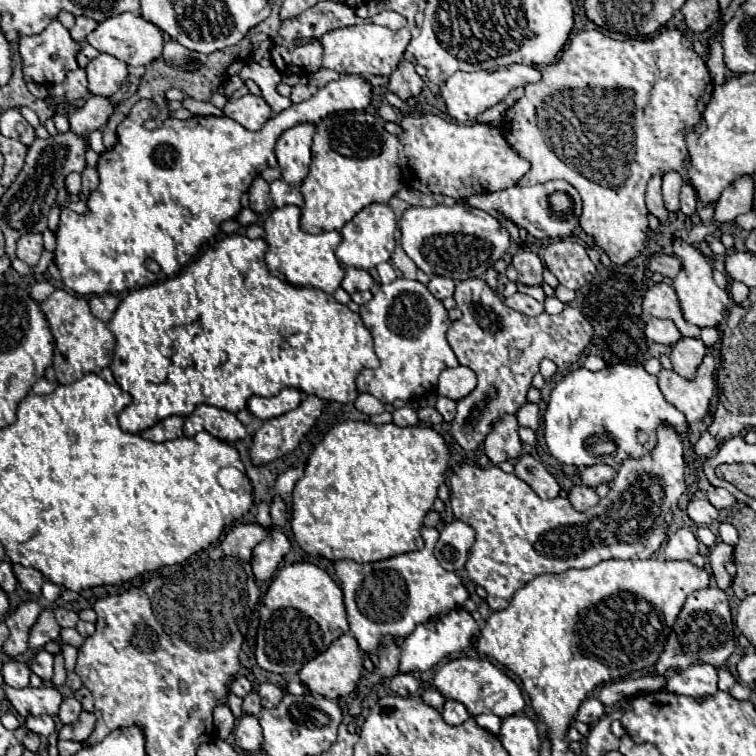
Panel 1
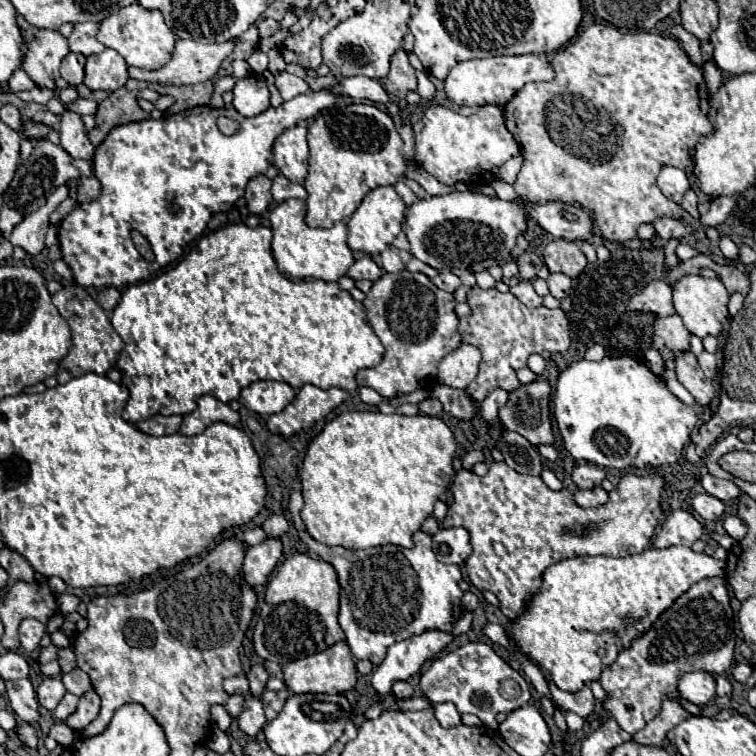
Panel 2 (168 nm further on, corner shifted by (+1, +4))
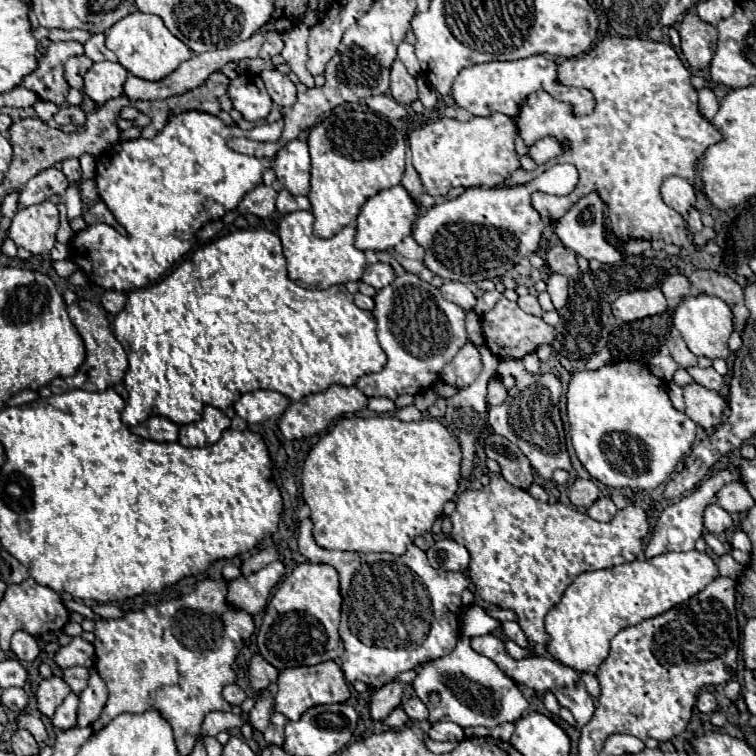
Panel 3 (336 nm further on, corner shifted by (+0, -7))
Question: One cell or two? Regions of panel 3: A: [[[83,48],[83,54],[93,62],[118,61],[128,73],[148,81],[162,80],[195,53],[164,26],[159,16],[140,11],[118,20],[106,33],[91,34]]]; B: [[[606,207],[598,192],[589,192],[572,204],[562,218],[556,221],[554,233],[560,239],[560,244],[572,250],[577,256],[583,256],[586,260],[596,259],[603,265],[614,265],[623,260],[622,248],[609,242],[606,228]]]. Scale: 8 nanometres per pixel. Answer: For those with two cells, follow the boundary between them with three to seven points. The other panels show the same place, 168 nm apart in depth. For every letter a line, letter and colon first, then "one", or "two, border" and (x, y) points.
A: two, border (105, 33), (104, 43), (117, 60)
B: one

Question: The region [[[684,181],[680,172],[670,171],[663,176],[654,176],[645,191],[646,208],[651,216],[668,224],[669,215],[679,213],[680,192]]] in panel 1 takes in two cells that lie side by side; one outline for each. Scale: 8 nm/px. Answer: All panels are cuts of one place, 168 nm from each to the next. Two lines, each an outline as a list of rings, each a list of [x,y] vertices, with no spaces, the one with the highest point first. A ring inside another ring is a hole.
[[[670,171],[661,176],[661,178],[661,192],[666,210],[668,210],[670,215],[679,213],[681,187],[685,184],[680,172]]]
[[[654,176],[651,181],[647,183],[645,191],[646,208],[651,216],[661,220],[661,224],[668,224],[669,212],[664,206],[663,196],[661,192],[662,178],[661,176]]]

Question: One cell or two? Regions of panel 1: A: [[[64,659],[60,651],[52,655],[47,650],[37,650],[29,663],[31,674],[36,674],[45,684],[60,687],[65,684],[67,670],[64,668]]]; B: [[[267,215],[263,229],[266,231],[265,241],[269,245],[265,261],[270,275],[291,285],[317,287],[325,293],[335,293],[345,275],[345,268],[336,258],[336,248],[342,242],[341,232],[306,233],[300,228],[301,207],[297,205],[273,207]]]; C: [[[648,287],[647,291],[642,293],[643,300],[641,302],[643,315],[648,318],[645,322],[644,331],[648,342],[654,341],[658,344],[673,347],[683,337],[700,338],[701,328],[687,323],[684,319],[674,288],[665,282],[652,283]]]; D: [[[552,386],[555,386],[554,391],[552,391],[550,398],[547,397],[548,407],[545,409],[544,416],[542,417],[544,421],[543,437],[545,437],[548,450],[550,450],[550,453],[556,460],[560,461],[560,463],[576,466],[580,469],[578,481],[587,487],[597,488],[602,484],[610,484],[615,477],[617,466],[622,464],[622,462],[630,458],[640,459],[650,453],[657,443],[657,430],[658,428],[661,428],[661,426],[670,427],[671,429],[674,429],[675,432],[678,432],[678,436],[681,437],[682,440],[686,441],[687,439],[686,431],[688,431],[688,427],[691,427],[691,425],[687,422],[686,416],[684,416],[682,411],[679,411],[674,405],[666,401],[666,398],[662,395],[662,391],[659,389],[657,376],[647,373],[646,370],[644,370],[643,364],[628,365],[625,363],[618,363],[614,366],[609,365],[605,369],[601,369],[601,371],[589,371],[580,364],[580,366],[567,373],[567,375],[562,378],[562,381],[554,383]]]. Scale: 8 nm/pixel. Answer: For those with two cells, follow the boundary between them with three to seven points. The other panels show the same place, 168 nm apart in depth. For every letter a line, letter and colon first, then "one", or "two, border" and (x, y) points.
A: two, border (53, 655), (52, 669), (50, 683)
B: one
C: two, border (647, 317), (653, 316), (670, 319), (683, 336)
D: two, border (616, 468), (609, 464), (601, 463), (591, 464), (580, 469)

